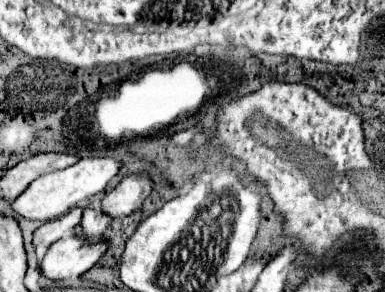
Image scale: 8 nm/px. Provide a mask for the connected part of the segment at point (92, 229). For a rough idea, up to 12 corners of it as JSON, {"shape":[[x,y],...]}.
{"shape":[[86,207],[82,229],[88,237],[102,237],[110,217],[100,207]]}

